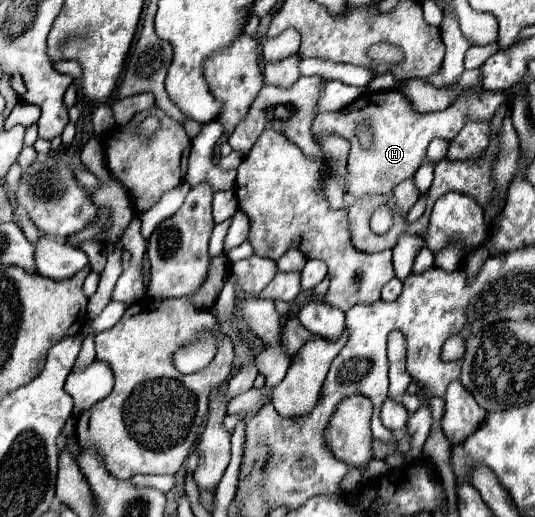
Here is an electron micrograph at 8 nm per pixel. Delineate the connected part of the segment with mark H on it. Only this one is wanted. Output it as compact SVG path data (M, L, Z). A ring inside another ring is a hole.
M400 90L390 92L366 92L348 108L342 108L338 112L324 112L316 116L314 120L314 132L316 136L324 132L332 132L338 136L344 136L350 142L350 154L348 154L348 180L346 188L352 198L360 198L364 194L388 194L406 178L412 178L418 170L418 166L426 158L426 150L430 140L444 138L452 140L468 120L490 120L496 112L496 108L506 100L508 96L504 92L472 92L466 96L460 96L452 106L448 106L442 112L428 112L420 114L412 108L412 102L408 96ZM360 120L368 120L374 130L374 148L364 150L356 138L356 124Z

